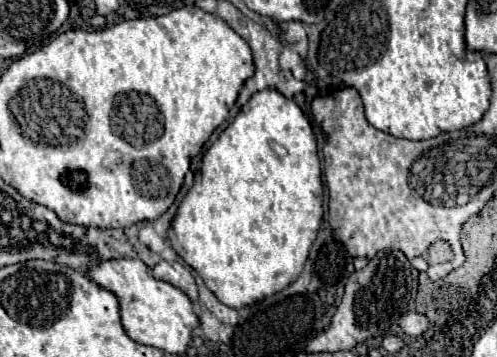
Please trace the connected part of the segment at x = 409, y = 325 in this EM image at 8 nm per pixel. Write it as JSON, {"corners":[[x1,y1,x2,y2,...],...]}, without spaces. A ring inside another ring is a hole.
{"corners":[[407,312,399,318,399,326,405,334,409,336,421,336,429,328,429,320,423,314,417,312]]}

